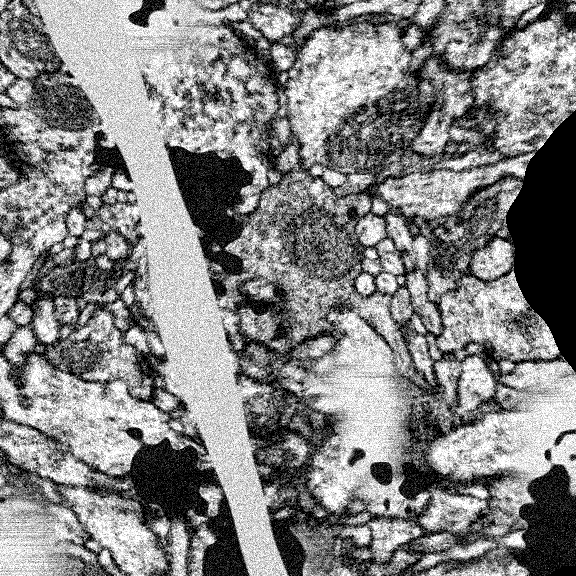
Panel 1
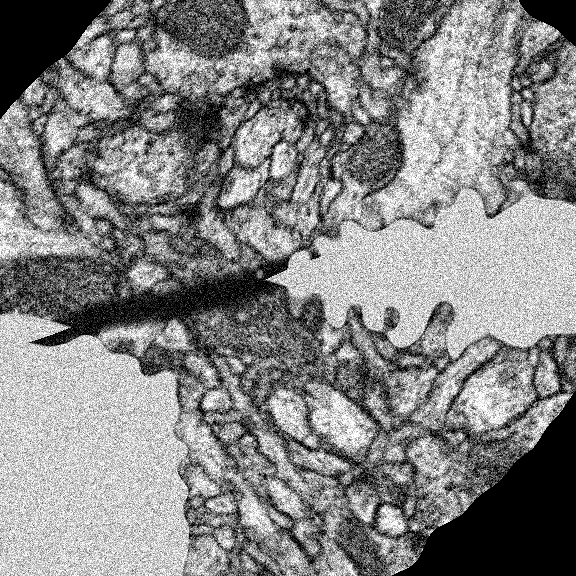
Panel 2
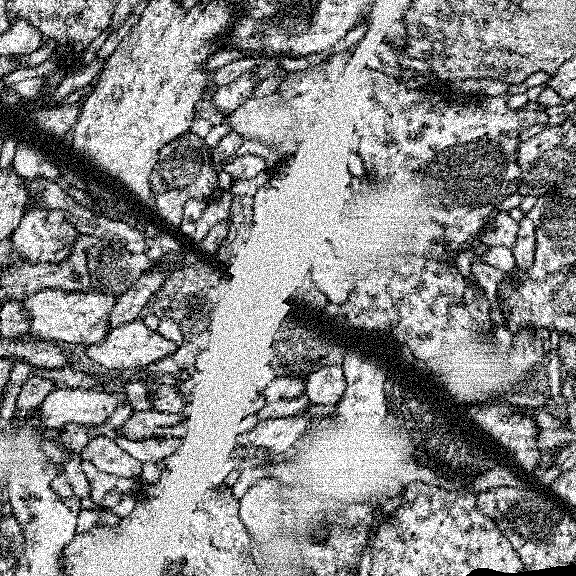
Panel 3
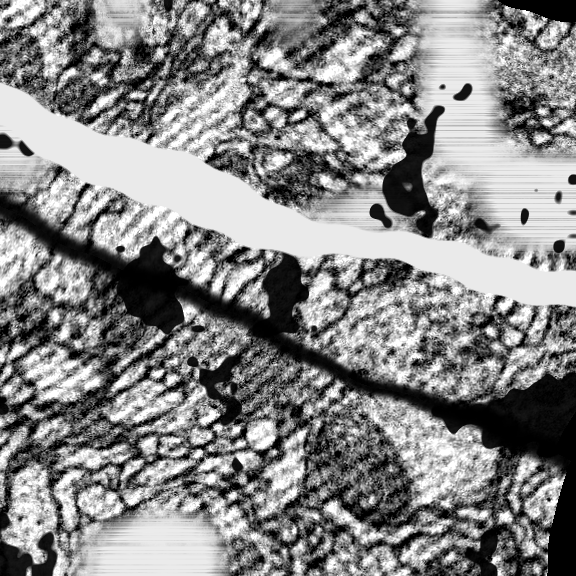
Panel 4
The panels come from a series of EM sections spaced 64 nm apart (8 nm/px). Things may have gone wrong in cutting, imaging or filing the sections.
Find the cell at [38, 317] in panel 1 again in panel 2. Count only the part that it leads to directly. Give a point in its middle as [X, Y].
[334, 69]

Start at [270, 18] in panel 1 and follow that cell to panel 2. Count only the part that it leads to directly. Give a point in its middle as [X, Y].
[63, 124]

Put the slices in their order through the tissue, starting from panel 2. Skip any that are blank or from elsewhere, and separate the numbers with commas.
2, 3, 4, 1

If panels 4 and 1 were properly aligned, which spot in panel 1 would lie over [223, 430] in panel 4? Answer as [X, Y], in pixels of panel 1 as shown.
[378, 270]

